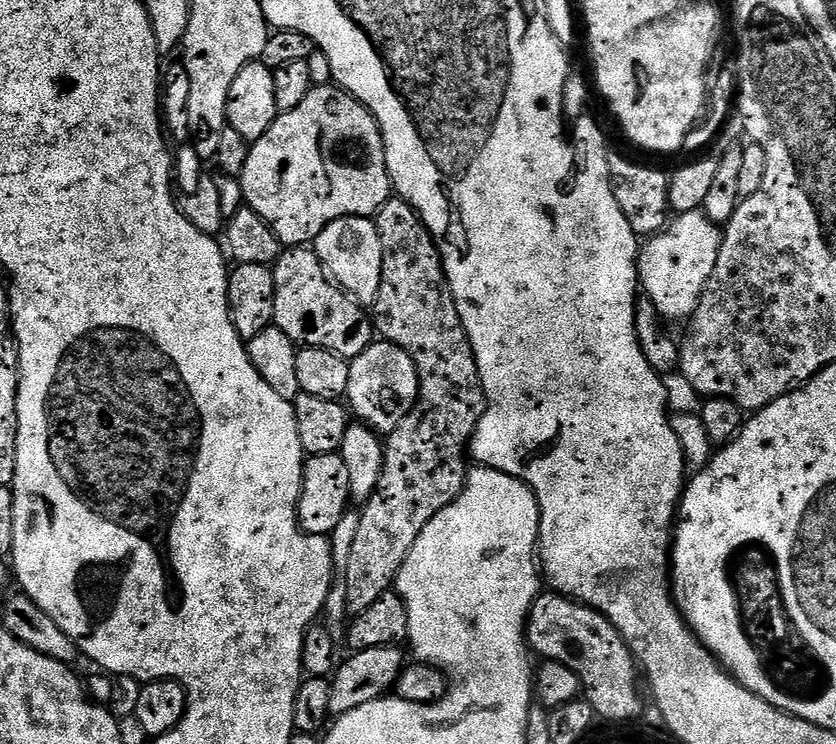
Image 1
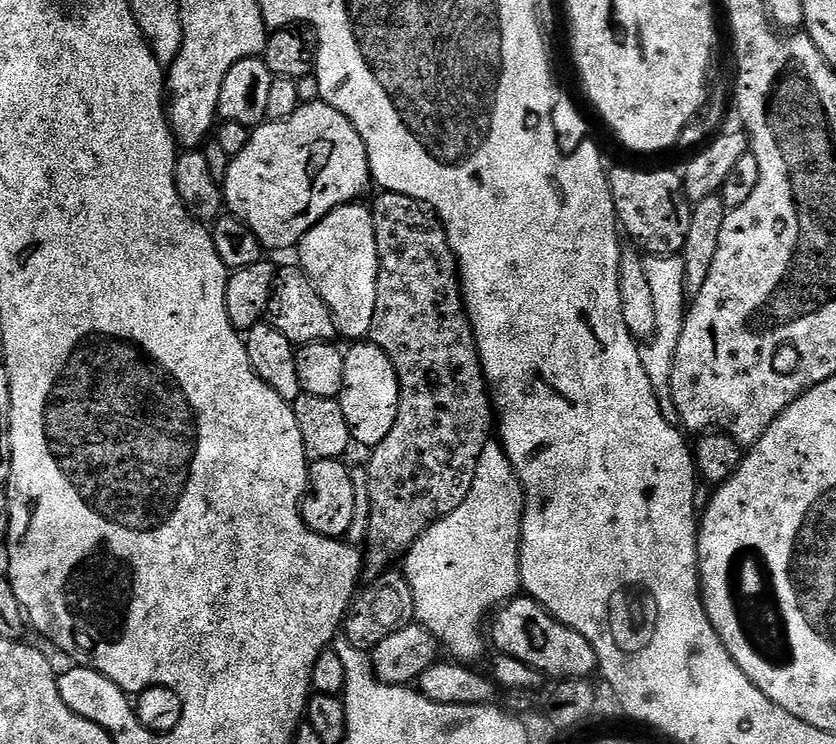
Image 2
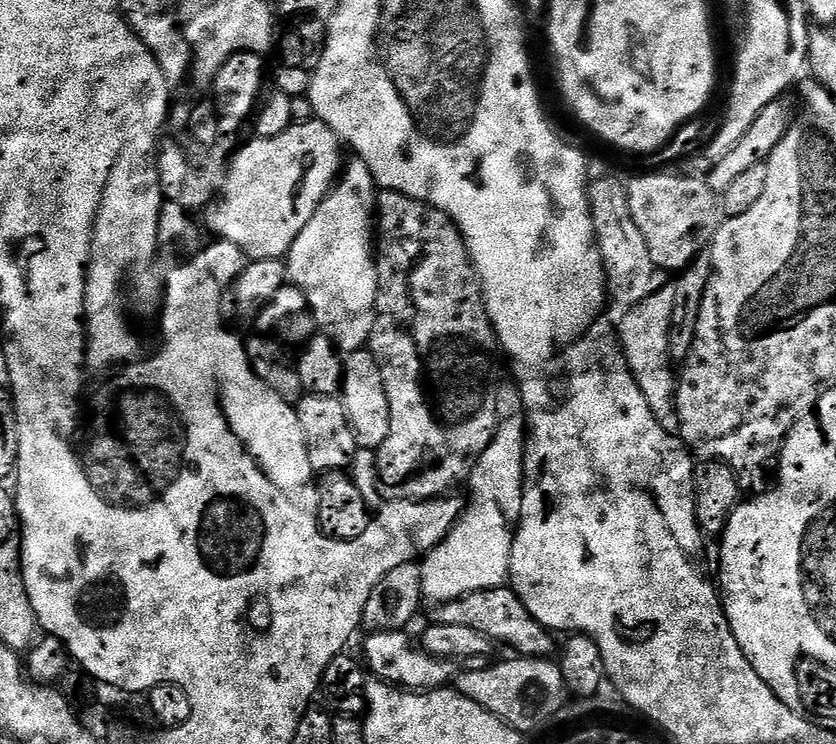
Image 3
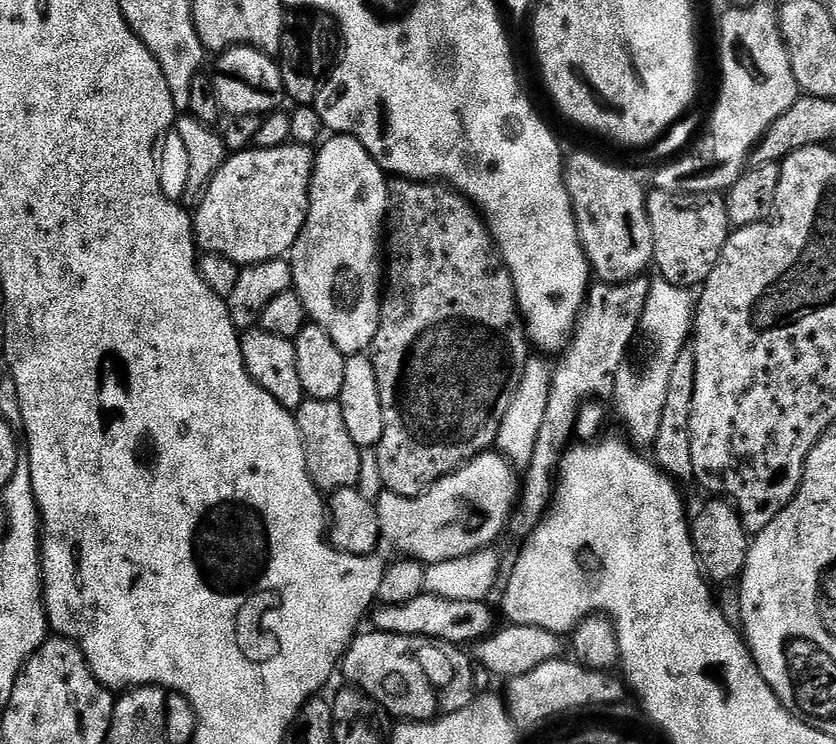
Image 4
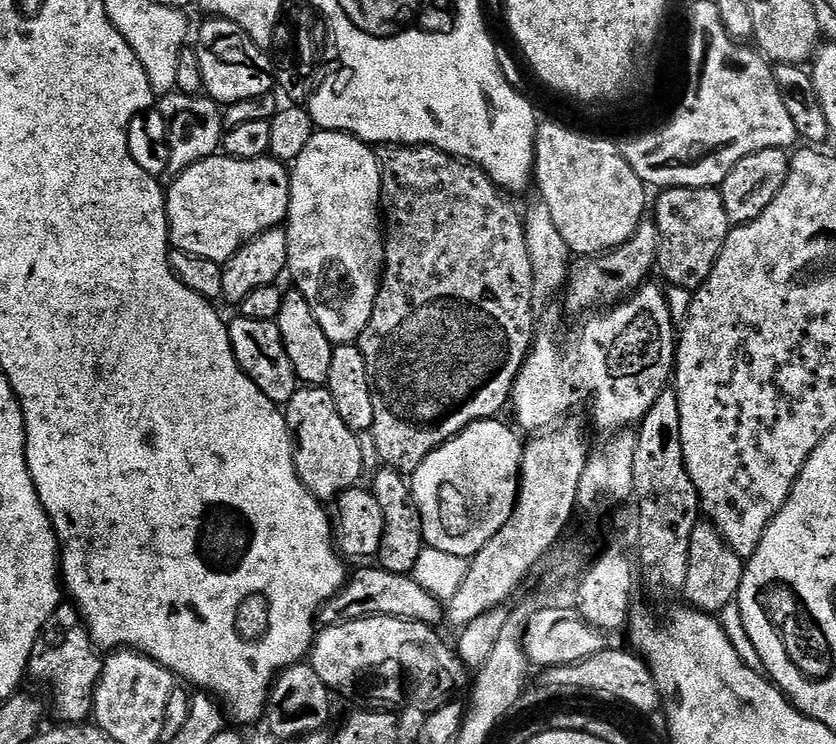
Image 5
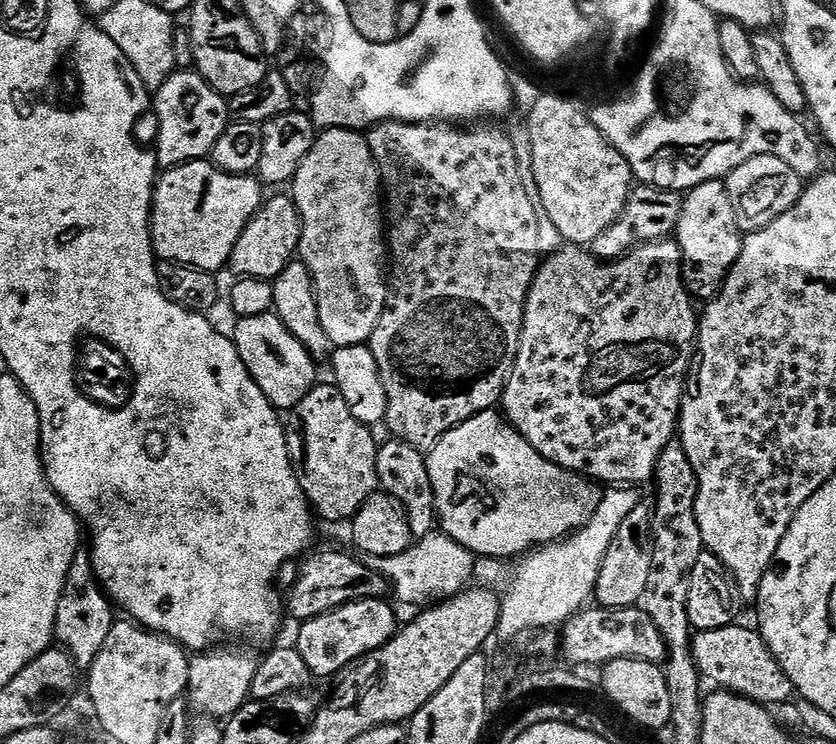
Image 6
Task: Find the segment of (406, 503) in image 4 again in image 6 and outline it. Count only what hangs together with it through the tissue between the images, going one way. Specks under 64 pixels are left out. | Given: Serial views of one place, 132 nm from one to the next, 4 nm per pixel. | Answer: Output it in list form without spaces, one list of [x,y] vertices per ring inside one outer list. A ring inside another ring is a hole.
[[[499,411],[480,412],[451,428],[427,453],[428,478],[436,499],[436,515],[444,535],[454,538],[477,557],[516,556],[561,541],[584,526],[584,504],[572,493],[569,473],[542,458]]]

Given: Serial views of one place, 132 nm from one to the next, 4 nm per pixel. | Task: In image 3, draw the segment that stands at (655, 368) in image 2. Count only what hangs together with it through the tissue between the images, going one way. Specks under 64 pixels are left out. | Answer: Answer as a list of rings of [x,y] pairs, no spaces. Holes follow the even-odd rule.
[[[667,291],[652,292],[641,304],[636,304],[620,320],[618,339],[624,349],[624,357],[628,363],[628,371],[638,384],[638,390],[646,398],[646,402],[655,412],[657,420],[668,426],[673,423],[676,414],[674,397],[677,381],[674,372],[668,369],[668,326],[670,324],[670,295]]]

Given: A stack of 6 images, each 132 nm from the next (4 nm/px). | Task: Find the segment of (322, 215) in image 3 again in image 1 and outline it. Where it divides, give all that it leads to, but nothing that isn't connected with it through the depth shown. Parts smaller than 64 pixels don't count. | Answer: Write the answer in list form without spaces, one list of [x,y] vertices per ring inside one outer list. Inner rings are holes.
[[[347,216],[330,222],[330,226],[326,226],[322,230],[322,234],[316,236],[314,251],[316,257],[320,259],[325,273],[339,287],[343,288],[357,304],[370,306],[374,303],[378,294],[378,282],[382,282],[382,240],[378,238],[375,219],[367,216]]]

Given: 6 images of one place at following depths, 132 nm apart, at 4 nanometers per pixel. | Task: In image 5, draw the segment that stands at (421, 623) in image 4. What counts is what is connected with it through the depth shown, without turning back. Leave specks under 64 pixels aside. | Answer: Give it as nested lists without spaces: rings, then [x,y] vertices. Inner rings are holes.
[[[373,566],[373,568],[360,568],[357,572],[353,571],[338,590],[338,594],[334,594],[334,598],[330,598],[321,606],[318,620],[321,625],[327,626],[354,622],[367,616],[397,616],[403,620],[417,620],[423,624],[436,626],[439,625],[439,620],[445,619],[446,612],[441,601],[435,600],[430,593],[422,590],[422,586],[418,586],[418,582],[411,575],[394,574],[385,568]]]

